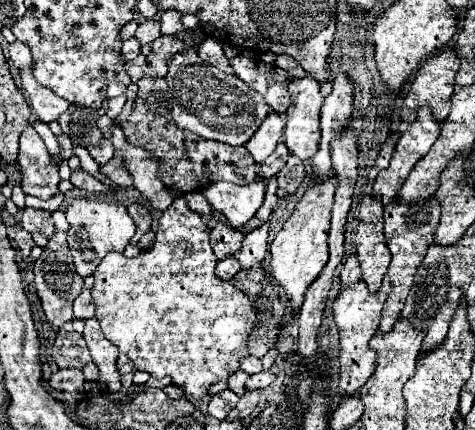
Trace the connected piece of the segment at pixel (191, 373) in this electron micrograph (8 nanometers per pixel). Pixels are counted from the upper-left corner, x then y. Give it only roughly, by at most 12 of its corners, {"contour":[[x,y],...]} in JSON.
{"contour":[[183,196],[153,246],[107,254],[95,318],[193,398],[257,324]]}

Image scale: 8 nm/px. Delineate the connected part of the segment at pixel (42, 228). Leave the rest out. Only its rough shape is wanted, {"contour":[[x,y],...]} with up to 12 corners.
{"contour":[[23,210],[21,226],[27,232],[55,234],[49,212]]}

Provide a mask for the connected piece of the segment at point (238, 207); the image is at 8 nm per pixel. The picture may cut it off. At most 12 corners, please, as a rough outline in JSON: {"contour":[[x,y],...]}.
{"contour":[[267,180],[217,182],[203,194],[241,228],[261,208]]}

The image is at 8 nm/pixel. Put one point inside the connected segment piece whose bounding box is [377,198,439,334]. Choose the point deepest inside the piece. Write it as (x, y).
(408, 229)

